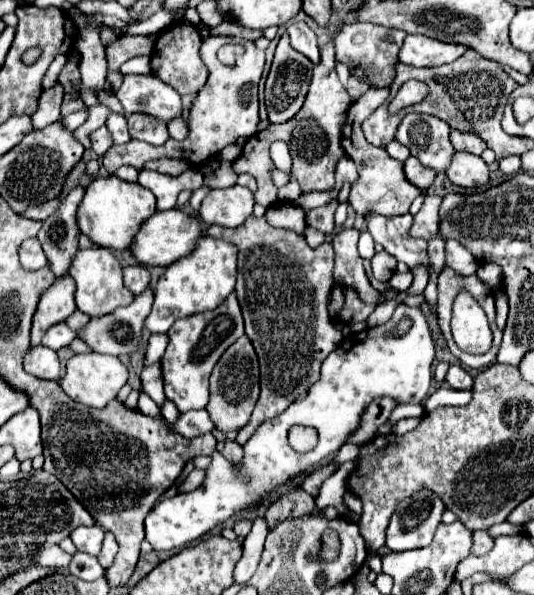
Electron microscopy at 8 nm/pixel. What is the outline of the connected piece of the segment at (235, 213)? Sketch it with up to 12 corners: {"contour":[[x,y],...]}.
{"contour":[[212,189],[198,211],[206,225],[238,227],[252,215],[252,191]]}

